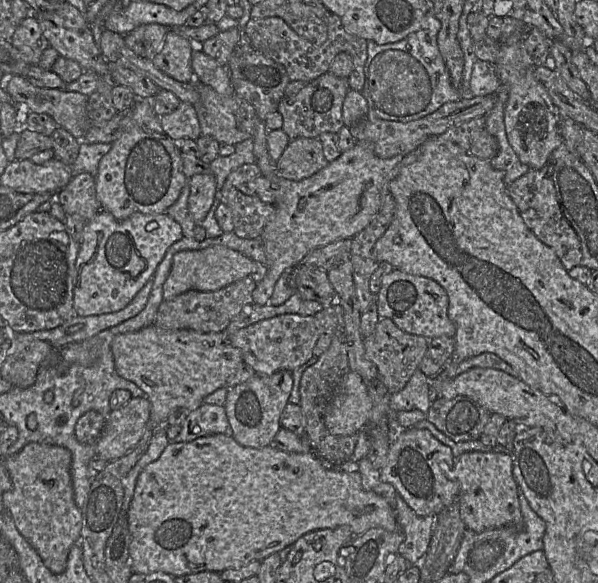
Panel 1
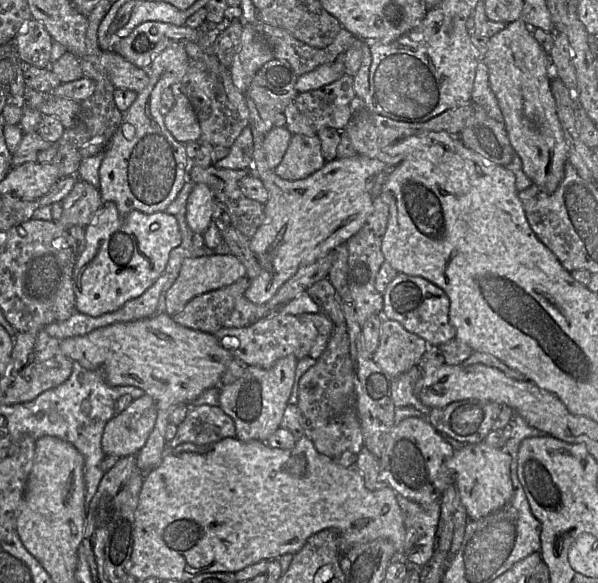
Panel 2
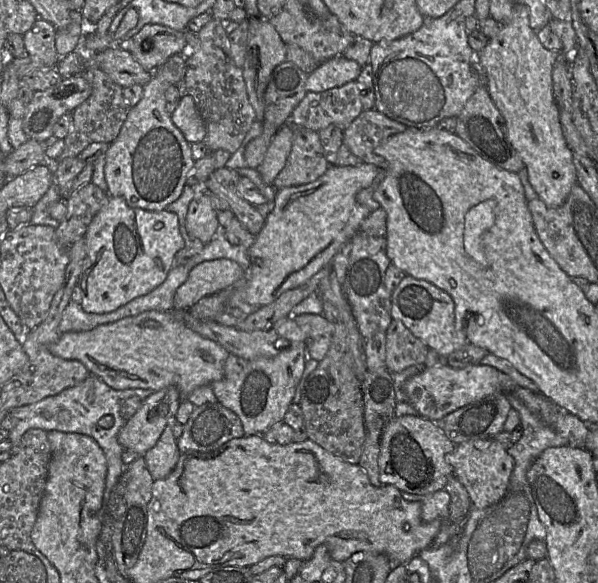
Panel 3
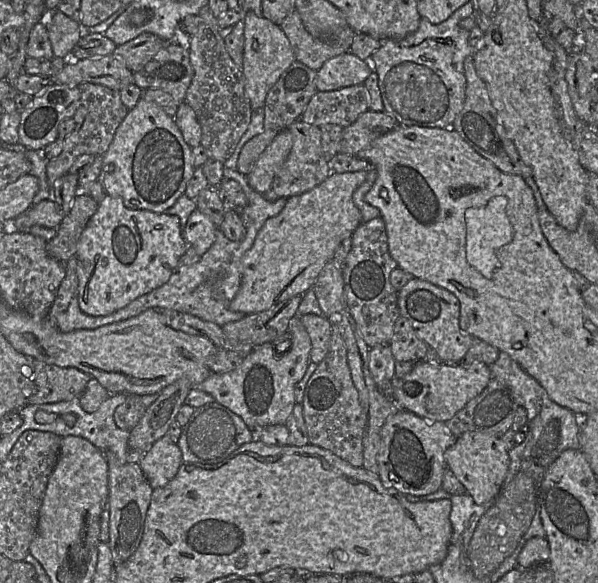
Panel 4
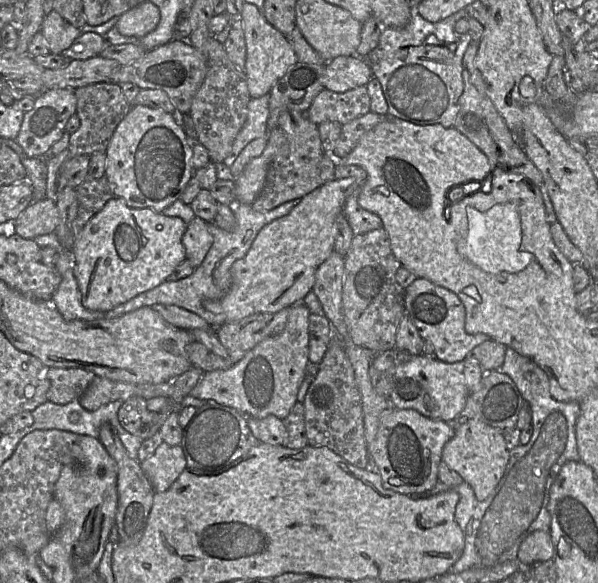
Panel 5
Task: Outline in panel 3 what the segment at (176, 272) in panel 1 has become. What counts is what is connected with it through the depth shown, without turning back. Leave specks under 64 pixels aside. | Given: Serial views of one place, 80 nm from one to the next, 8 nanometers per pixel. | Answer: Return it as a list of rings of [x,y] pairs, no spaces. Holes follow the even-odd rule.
[[[216,259],[196,265],[177,289],[173,311],[188,310],[201,298],[231,287],[243,274],[242,268],[229,259]]]

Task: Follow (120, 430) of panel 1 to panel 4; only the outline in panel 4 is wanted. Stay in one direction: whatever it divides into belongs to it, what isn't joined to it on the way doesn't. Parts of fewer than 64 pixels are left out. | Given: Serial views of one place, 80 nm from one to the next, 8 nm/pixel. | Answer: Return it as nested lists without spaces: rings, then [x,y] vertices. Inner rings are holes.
[[[182,378],[160,391],[139,423],[130,430],[129,448],[145,452],[155,441],[163,437],[170,425],[176,421],[179,409],[184,404],[191,387],[192,383]]]

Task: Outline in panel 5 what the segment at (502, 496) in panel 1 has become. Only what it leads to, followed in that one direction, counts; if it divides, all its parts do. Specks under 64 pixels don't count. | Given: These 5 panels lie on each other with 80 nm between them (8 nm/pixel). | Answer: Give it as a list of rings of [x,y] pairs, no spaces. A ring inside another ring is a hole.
[[[475,419],[454,429],[455,435],[444,446],[442,460],[473,488],[479,501],[484,501],[499,484],[509,461],[504,432]]]

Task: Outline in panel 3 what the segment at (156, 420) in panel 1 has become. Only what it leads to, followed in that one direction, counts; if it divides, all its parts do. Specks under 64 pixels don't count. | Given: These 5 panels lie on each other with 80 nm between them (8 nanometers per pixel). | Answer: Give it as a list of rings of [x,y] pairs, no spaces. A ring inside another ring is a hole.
[[[153,310],[100,325],[89,331],[63,333],[55,343],[50,345],[49,350],[60,358],[81,362],[90,375],[98,377],[114,390],[141,388],[156,392],[168,386],[175,386],[182,399],[196,388],[222,379],[224,363],[230,354],[213,340],[187,328],[171,313]],[[171,422],[153,447],[147,450],[142,457],[153,480],[166,478],[175,468],[181,453],[174,438]]]

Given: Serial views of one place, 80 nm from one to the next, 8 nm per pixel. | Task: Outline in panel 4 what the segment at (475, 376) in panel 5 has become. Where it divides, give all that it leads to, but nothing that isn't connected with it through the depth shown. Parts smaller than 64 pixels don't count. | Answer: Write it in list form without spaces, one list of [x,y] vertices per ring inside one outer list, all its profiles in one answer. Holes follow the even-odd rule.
[[[426,360],[416,361],[413,369],[401,378],[395,377],[392,380],[393,401],[399,409],[413,412],[429,421],[450,420],[466,404],[478,396],[492,379],[491,369],[483,362],[473,363],[440,363],[432,364]]]

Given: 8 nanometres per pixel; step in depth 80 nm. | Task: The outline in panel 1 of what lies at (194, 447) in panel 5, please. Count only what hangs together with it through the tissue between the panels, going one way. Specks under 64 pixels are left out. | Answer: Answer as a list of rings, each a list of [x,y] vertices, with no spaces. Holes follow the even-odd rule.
[[[202,403],[199,408],[188,413],[181,424],[179,435],[170,442],[188,442],[219,433],[232,436],[232,428],[224,406]]]

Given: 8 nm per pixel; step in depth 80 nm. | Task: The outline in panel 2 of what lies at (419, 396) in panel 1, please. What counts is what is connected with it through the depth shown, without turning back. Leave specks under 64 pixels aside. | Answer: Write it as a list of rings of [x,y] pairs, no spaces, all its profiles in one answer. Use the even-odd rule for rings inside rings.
[[[416,365],[407,372],[392,378],[391,397],[395,407],[412,406],[427,417],[431,408],[424,405],[414,393],[414,385],[421,376],[422,371]]]

